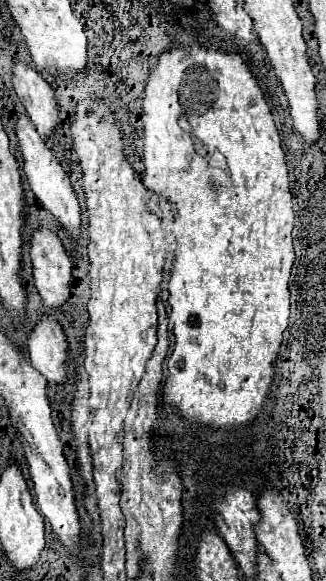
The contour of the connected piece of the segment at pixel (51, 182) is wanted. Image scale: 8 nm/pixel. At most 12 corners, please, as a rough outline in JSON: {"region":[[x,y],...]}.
{"region":[[26,115],[16,121],[30,189],[78,243],[70,175]]}

